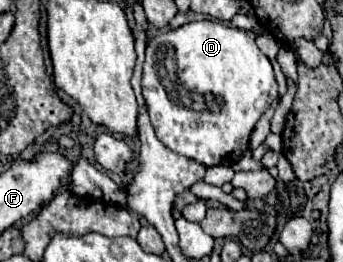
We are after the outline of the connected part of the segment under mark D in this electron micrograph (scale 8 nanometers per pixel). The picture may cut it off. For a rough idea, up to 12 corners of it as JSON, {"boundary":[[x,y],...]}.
{"boundary":[[217,21],[147,43],[167,149],[233,165],[277,99],[255,33]]}

